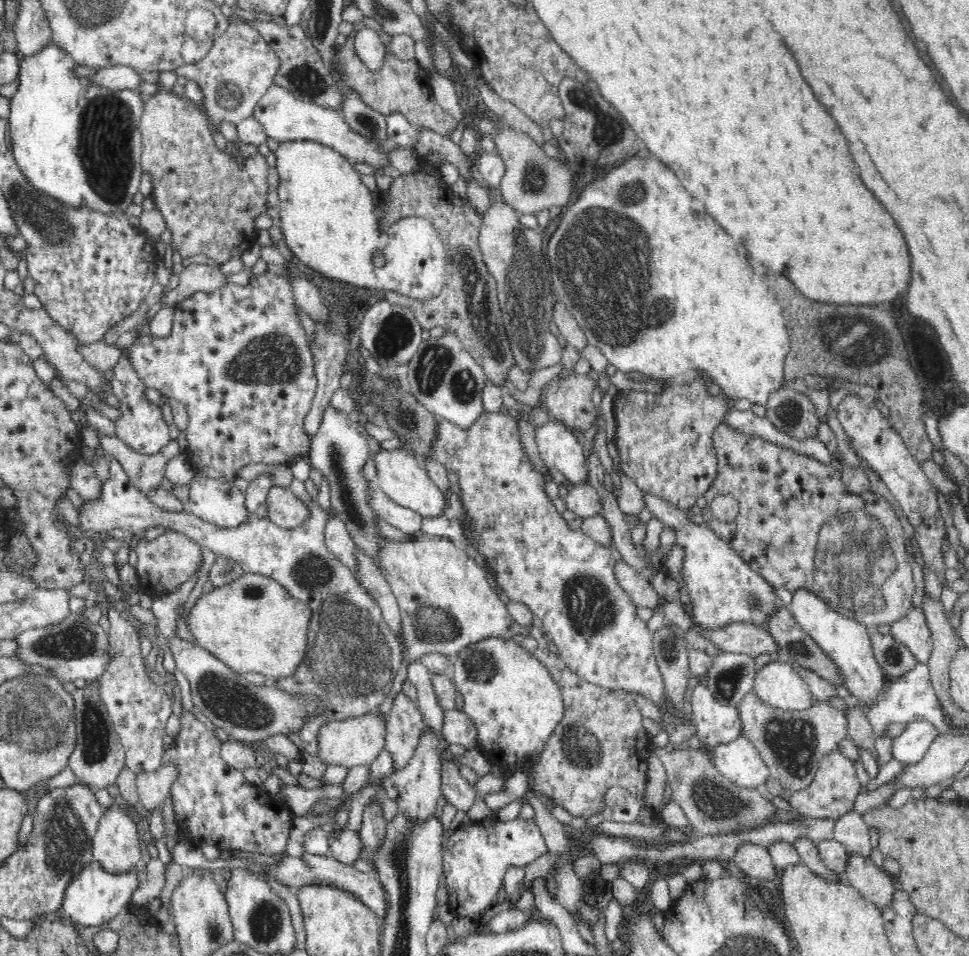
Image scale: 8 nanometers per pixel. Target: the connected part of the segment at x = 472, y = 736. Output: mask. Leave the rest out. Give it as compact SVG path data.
M446 710L442 736L450 745L460 745L462 748L477 748L478 732L475 723L463 710Z

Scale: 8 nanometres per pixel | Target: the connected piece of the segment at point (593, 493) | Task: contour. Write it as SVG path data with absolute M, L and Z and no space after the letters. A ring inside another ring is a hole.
M589 479L578 486L569 487L566 501L567 509L582 519L601 515L603 508L599 491L590 485Z

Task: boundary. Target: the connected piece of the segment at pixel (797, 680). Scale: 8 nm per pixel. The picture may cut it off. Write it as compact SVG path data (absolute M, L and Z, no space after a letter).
M774 659L757 671L752 692L770 707L802 712L816 703L808 688L790 663Z

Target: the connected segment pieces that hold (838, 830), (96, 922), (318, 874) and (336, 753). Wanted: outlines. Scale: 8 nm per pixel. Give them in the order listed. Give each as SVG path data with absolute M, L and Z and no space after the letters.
M852 812L839 816L834 823L833 838L840 842L848 852L869 857L872 850L869 826L860 813Z
M90 861L73 875L65 886L64 898L61 902L65 920L75 926L97 927L112 920L126 905L131 904L132 894L141 883L142 868L130 873L112 874L105 871L98 861Z
M305 853L304 856L299 858L284 855L276 867L260 867L259 872L260 877L264 873L271 873L279 883L289 886L293 890L301 886L310 885L333 886L334 888L352 894L354 898L362 902L362 904L365 904L369 910L375 913L380 920L383 920L388 914L390 898L388 898L387 891L380 885L379 878L375 874L361 872L354 865L344 864L330 855L325 857Z
M378 713L327 722L317 734L317 757L328 766L352 768L370 765L382 750L385 750L386 723Z

